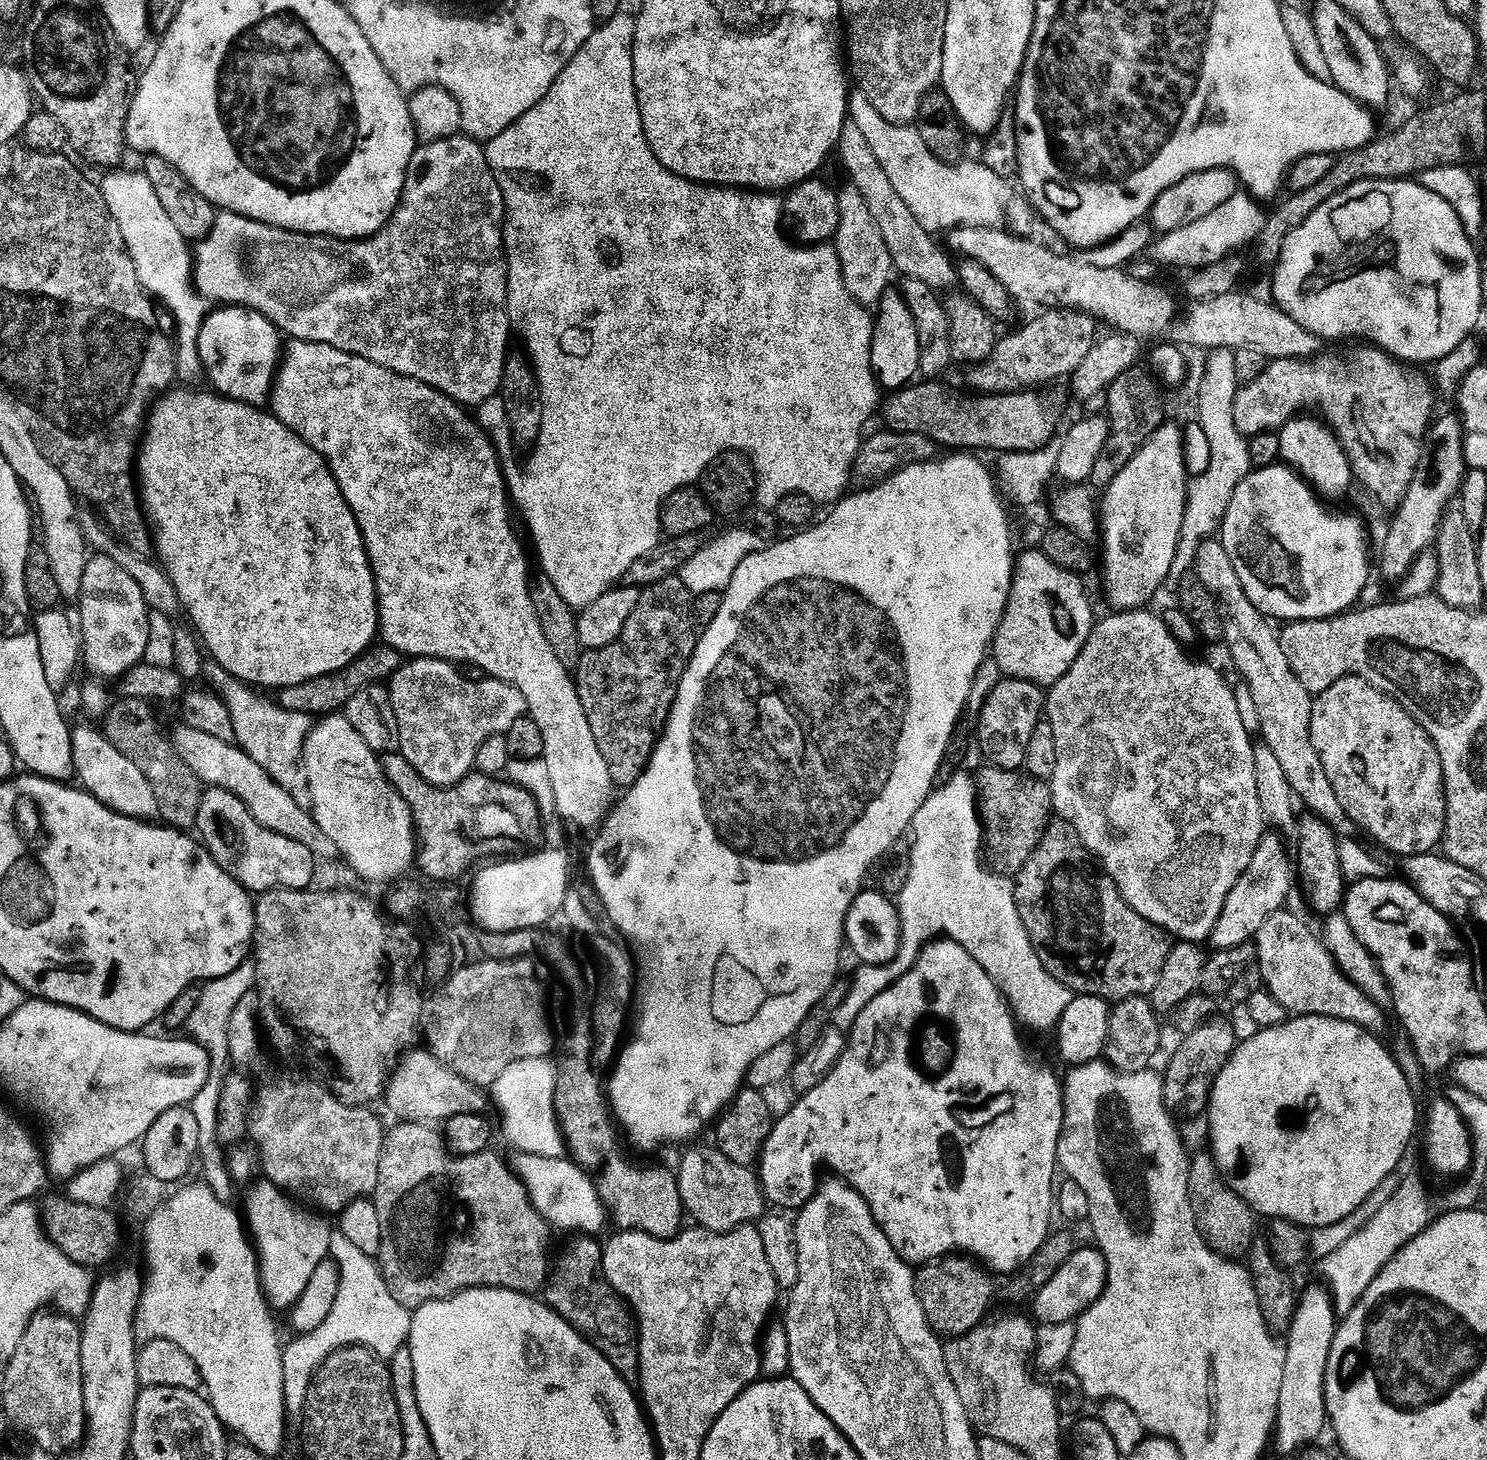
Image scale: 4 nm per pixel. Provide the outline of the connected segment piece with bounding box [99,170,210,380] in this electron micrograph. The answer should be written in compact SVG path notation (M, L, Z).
M112 170L105 180L99 181L100 192L104 195L106 206L118 226L128 247L130 258L136 267L140 285L149 296L172 311L176 319L176 366L181 377L196 380L202 376L200 359L200 331L204 319L208 317L210 304L194 287L194 252L189 241L178 234L178 226L170 222L170 214L158 202L158 194L143 171L120 172Z

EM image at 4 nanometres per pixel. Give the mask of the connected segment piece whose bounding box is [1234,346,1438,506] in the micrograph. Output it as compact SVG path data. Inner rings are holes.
M1360 346L1348 361L1336 356L1317 355L1311 359L1273 360L1262 374L1250 384L1239 389L1234 404L1234 422L1240 433L1253 438L1258 434L1273 430L1279 431L1290 421L1301 415L1303 408L1315 414L1334 435L1340 439L1346 454L1352 463L1352 474L1360 480L1384 504L1399 506L1412 480L1421 471L1420 459L1425 459L1426 448L1420 439L1427 437L1430 431L1428 404L1438 397L1437 385L1430 379L1427 371L1416 366L1409 366L1394 356L1375 346Z

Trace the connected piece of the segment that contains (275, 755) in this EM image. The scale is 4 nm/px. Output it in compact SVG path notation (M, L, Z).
M252 686L248 689L248 696L252 696L252 708L244 708L244 704L240 704L240 708L229 710L236 731L235 743L243 752L250 754L250 758L254 758L254 762L258 762L258 766L262 766L262 770L266 770L270 778L278 782L278 786L282 786L292 796L303 797L308 791L308 775L302 763L304 741L314 727L313 717L291 712L273 701L271 704L264 697L267 695Z

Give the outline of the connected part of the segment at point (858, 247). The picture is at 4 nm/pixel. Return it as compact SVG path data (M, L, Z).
M853 186L839 189L838 210L840 221L834 237L834 247L840 259L840 269L844 275L846 290L859 304L879 305L883 296L893 287L894 269L886 239L883 238L877 222L874 222L874 217L866 206L866 200Z

